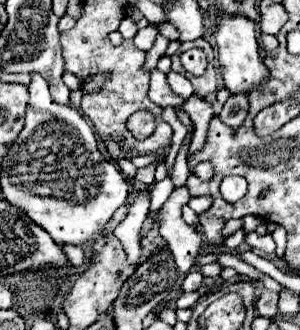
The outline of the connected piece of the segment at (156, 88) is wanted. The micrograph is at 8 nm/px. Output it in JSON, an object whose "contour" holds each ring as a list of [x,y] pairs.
{"contour":[[[157,70],[151,72],[151,90],[147,96],[151,102],[155,102],[161,108],[167,108],[167,106],[175,108],[183,102],[179,96],[173,96],[173,92],[167,88],[167,76]]]}

